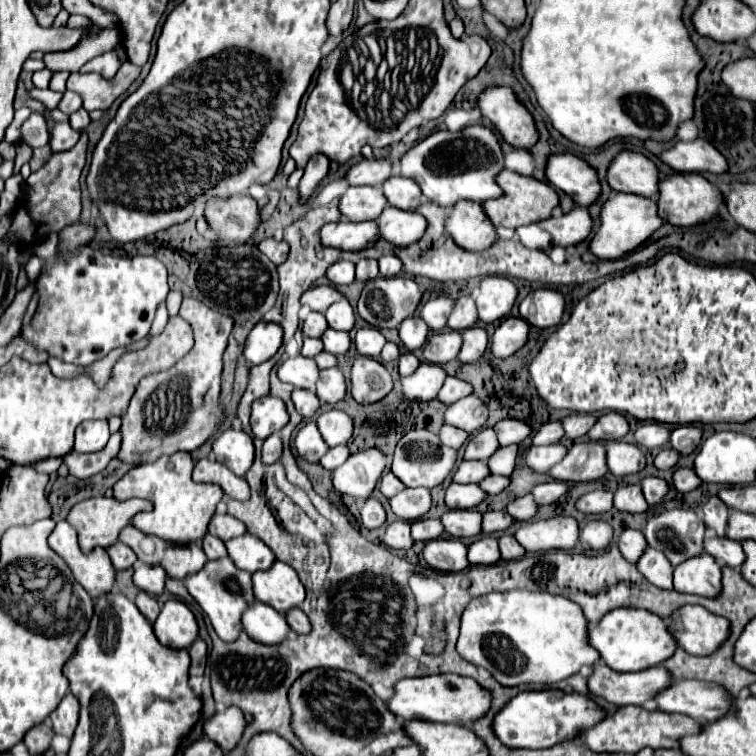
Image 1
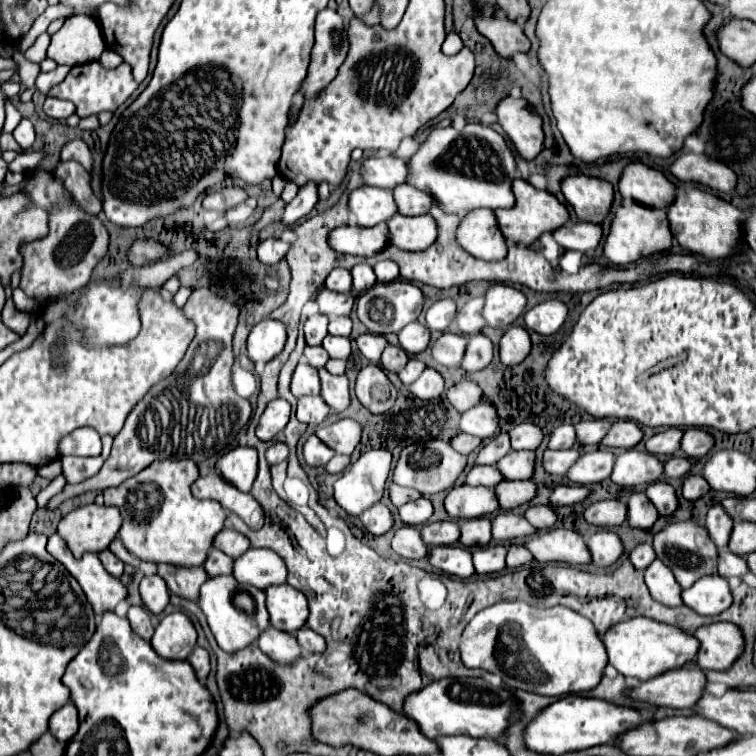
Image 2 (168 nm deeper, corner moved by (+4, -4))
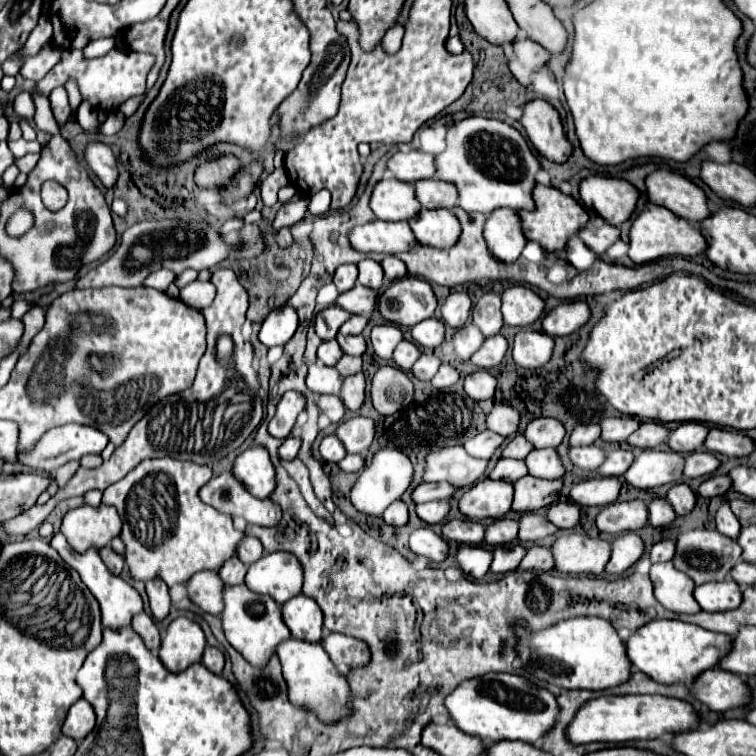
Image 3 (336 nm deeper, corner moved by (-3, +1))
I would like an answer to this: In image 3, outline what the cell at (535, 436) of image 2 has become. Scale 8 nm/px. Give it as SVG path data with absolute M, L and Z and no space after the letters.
M537 418L527 426L525 436L535 448L557 448L565 438L565 428L555 418Z

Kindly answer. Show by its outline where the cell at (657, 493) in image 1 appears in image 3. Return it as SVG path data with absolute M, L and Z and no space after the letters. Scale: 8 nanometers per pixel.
M681 482L681 484L675 484L675 486L669 490L667 502L673 506L673 510L675 510L679 516L683 516L683 514L689 514L689 512L695 508L695 504L697 504L697 494L695 494L685 482Z

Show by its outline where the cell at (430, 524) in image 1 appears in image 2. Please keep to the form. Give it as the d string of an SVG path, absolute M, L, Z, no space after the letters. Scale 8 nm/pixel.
M440 521L440 523L428 523L422 527L420 537L428 547L436 545L452 545L458 543L458 525L456 521Z

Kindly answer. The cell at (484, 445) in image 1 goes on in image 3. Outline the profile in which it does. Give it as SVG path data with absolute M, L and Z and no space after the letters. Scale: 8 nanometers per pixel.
M517 434L517 436L503 448L503 456L505 456L505 458L525 460L531 450L533 450L533 444L531 444L523 434Z

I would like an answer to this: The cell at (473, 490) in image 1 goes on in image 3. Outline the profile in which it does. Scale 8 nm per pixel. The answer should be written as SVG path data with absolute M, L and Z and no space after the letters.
M485 478L465 490L459 500L459 510L471 520L499 520L511 510L513 484Z

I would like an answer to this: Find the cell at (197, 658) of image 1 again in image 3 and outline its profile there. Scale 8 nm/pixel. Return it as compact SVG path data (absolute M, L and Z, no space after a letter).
M205 648L205 654L203 654L203 666L205 668L209 668L213 674L221 674L221 670L223 670L223 664L225 664L225 660L223 660L223 654L217 650L217 648Z

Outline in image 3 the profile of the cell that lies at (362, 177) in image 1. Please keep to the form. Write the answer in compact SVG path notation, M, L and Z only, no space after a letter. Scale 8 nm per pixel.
M419 150L397 152L389 160L389 170L403 182L417 182L435 176L435 156Z

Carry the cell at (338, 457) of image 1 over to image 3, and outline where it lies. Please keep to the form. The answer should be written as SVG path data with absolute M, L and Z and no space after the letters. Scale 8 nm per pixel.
M347 454L341 462L339 462L339 468L345 470L345 472L361 472L365 468L365 456L361 454Z

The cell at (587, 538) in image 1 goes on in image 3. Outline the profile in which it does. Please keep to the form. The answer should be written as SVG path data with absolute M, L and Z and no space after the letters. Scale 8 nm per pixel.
M625 532L619 534L613 542L611 542L611 560L607 564L607 572L609 574L617 574L621 576L627 568L631 568L641 556L643 556L643 540L635 534L635 532Z

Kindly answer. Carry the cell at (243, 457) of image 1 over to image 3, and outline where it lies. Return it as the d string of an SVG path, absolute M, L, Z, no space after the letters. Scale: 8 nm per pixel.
M251 446L233 464L235 478L257 498L265 500L275 492L275 468L263 446Z

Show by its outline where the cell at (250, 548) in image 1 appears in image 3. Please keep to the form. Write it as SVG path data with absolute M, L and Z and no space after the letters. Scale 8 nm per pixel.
M289 552L263 554L255 564L249 566L245 584L251 588L251 592L267 594L281 606L289 598L301 594L303 568Z

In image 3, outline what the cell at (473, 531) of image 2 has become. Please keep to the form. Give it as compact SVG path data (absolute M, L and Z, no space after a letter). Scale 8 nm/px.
M501 518L501 520L495 520L493 524L487 526L485 542L489 546L511 544L511 542L517 542L517 534L519 534L519 522L509 520L509 518Z

